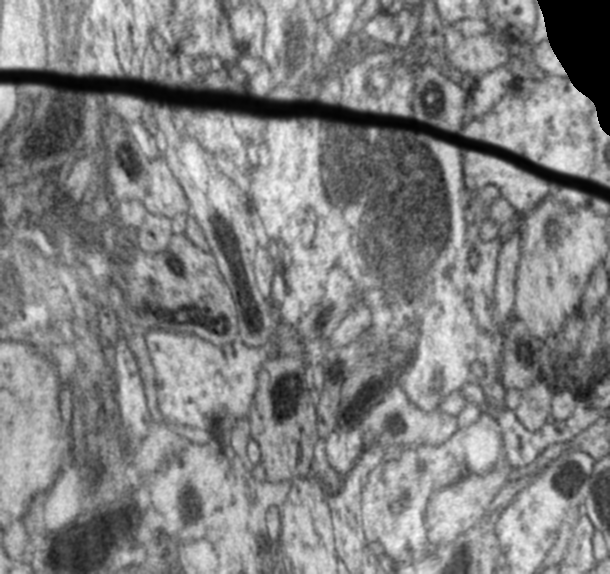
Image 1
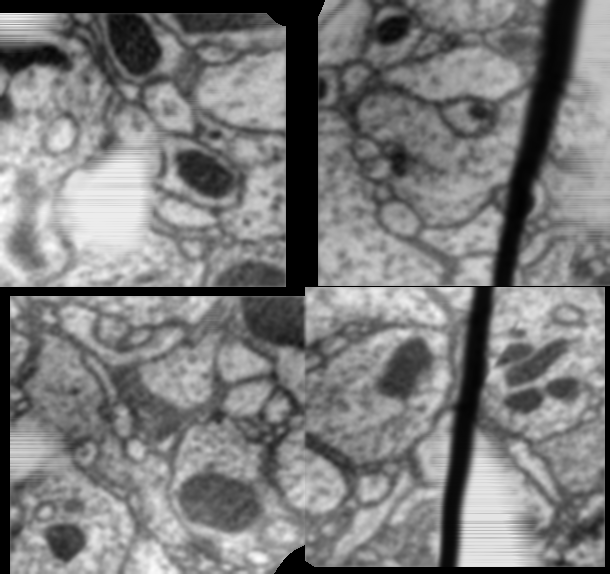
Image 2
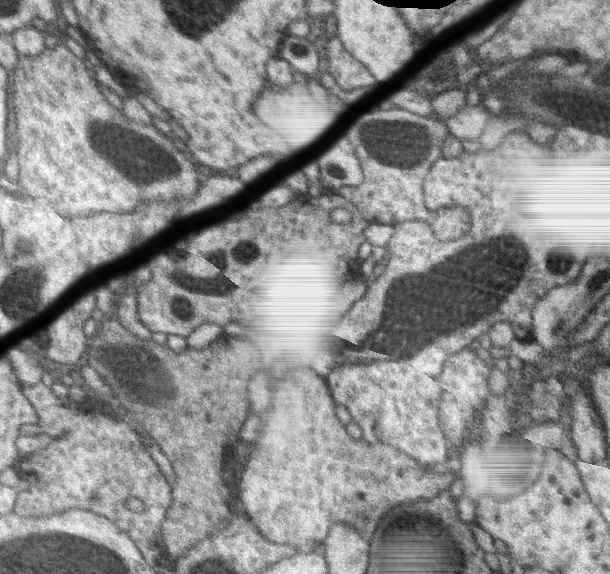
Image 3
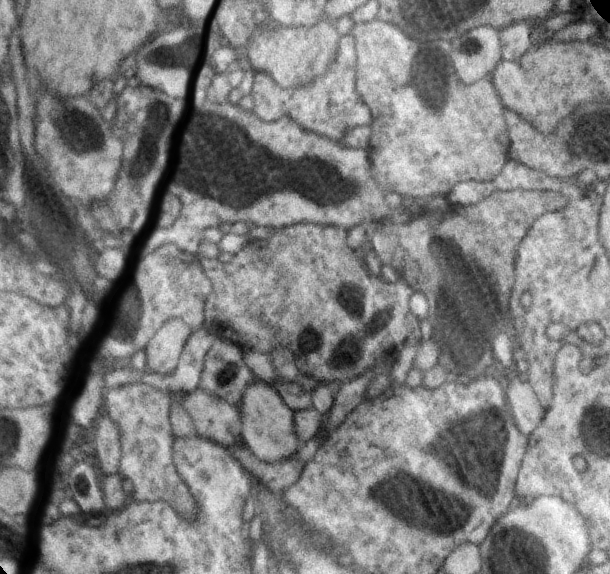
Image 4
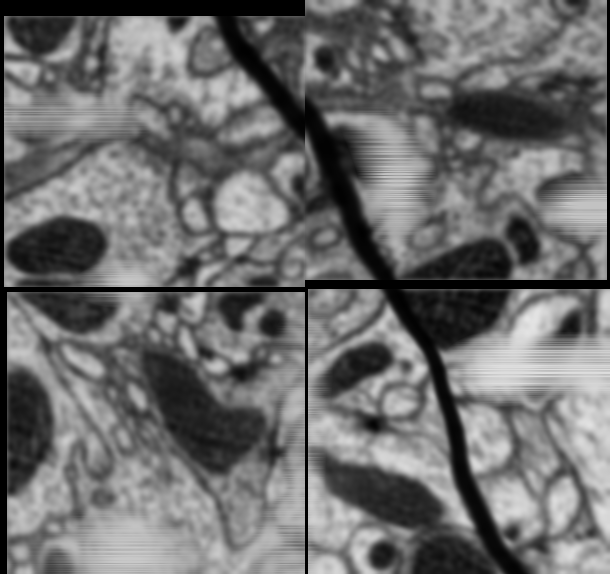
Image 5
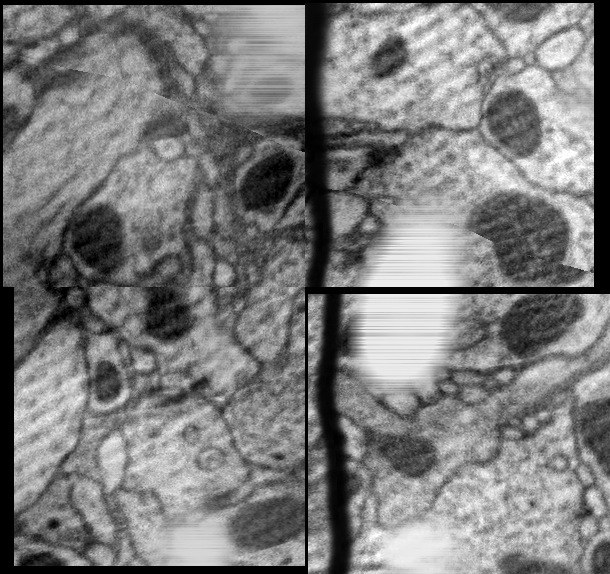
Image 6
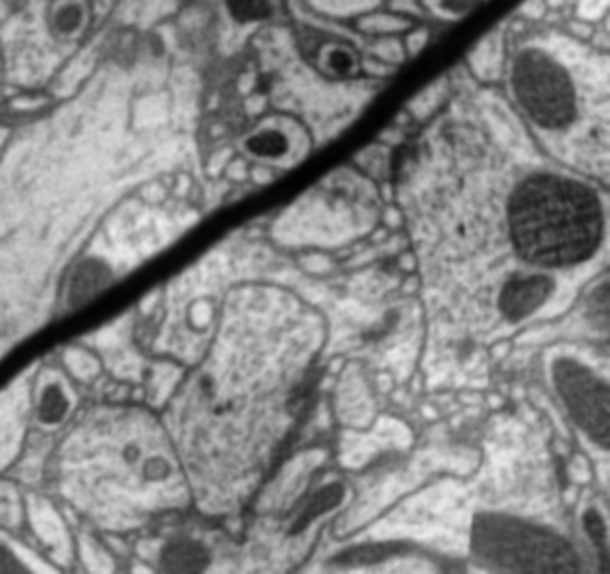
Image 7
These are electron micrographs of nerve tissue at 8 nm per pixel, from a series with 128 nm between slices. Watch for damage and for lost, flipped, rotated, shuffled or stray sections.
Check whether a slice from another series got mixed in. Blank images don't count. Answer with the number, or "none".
1

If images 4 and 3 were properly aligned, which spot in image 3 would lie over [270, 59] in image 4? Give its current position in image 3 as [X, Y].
[501, 403]

